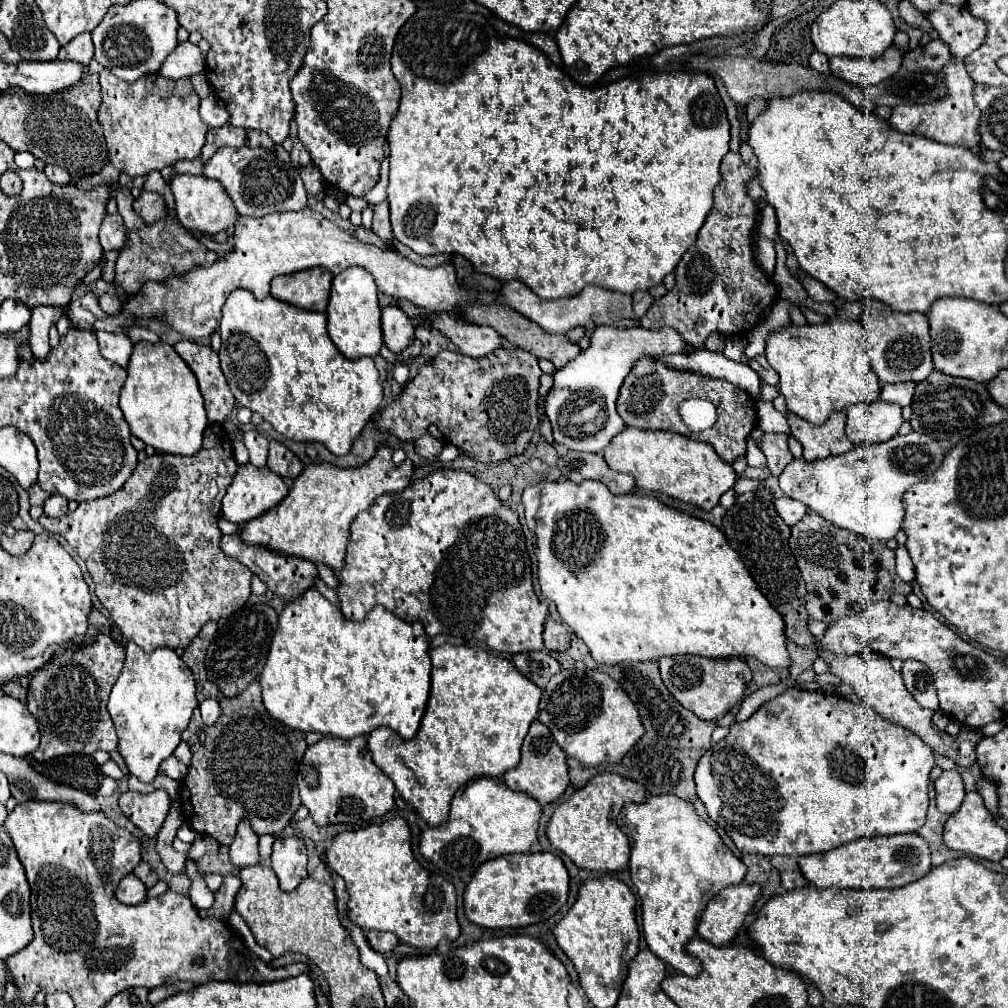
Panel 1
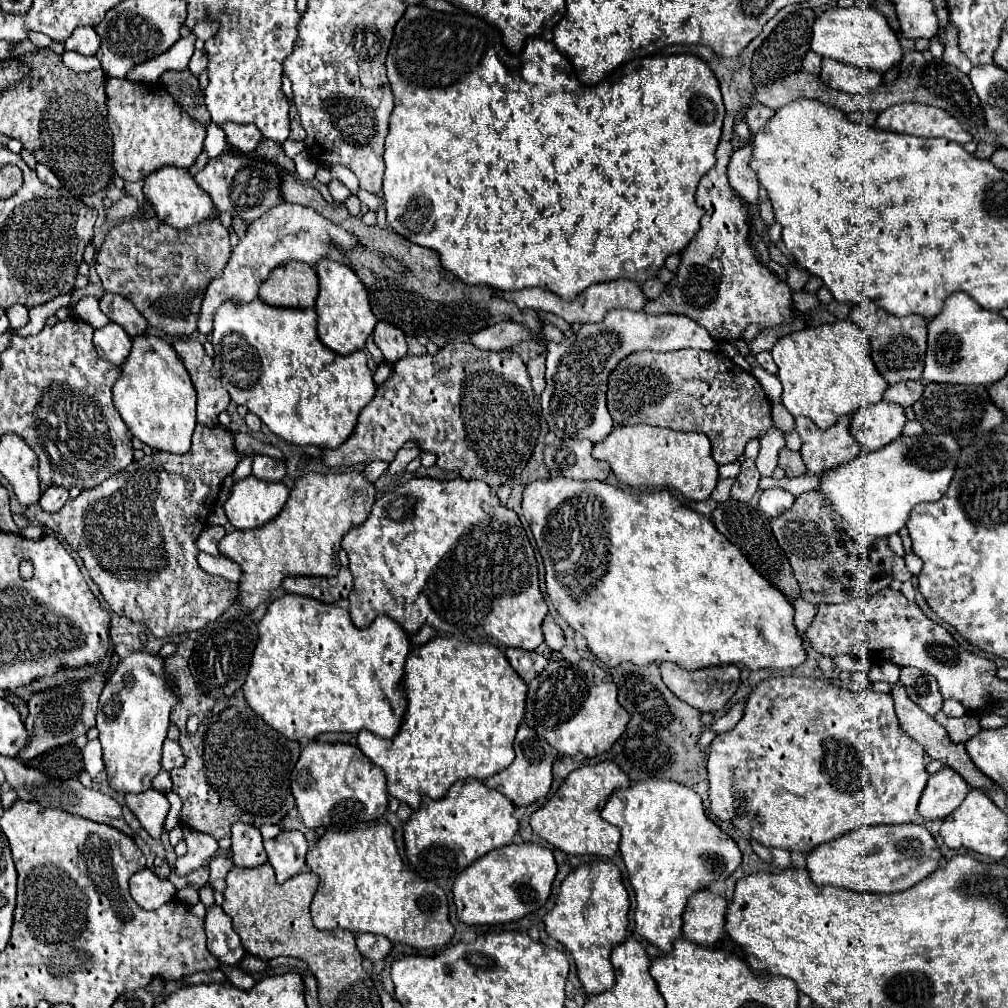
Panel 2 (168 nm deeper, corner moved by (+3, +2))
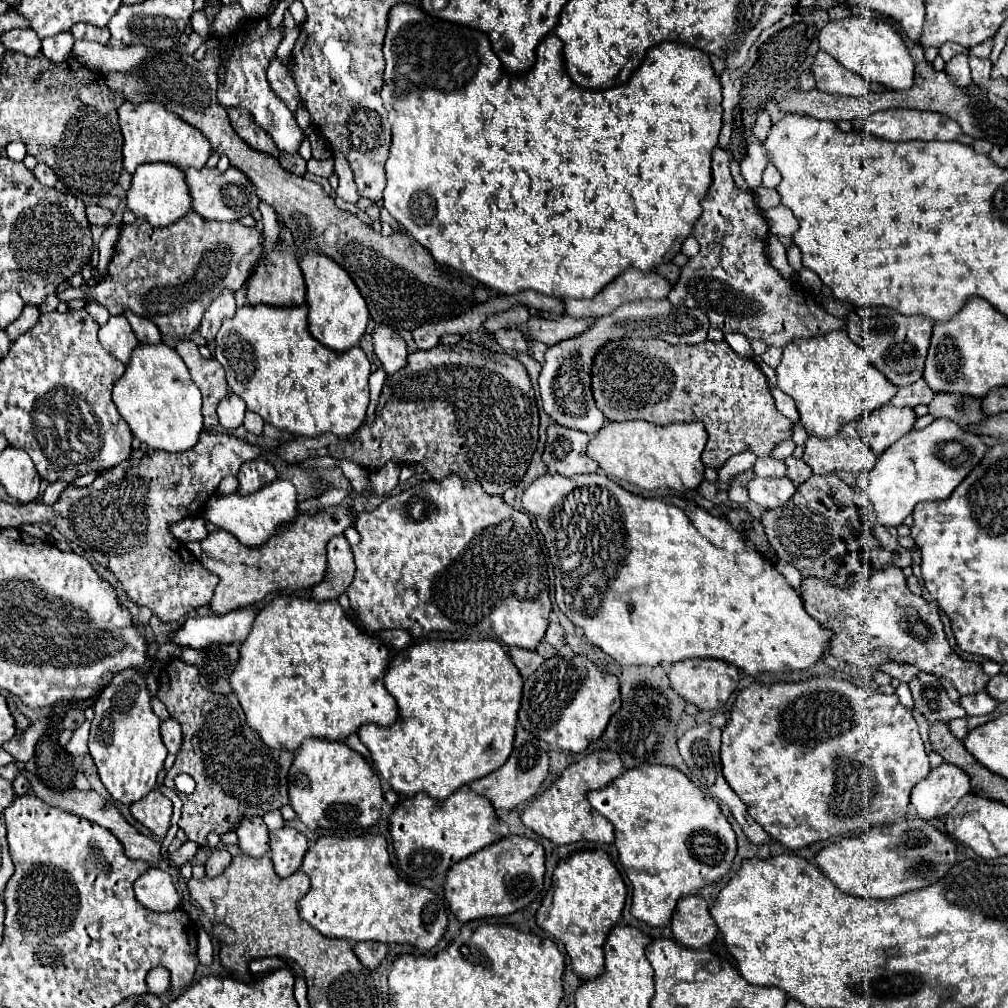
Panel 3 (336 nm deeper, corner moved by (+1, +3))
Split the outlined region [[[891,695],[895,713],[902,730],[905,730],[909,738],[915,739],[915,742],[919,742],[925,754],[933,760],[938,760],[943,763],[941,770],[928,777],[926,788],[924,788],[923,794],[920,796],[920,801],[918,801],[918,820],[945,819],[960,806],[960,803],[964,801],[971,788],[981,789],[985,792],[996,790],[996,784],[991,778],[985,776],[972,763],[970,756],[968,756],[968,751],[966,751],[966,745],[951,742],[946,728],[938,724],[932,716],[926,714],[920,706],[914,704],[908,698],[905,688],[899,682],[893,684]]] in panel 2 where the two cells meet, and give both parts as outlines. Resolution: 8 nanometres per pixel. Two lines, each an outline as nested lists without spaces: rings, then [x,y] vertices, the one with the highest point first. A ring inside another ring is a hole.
[[[899,682],[893,684],[891,695],[900,727],[902,727],[902,730],[905,730],[909,738],[915,739],[915,742],[919,742],[923,747],[925,754],[933,760],[942,762],[943,766],[950,767],[955,772],[958,772],[958,774],[964,778],[968,787],[981,789],[985,792],[996,790],[996,784],[991,780],[991,778],[985,776],[985,774],[983,774],[982,771],[972,763],[970,756],[968,756],[968,751],[966,751],[966,745],[951,742],[946,728],[938,724],[936,719],[932,716],[926,714],[920,706],[914,704],[914,702],[908,698],[905,688],[903,688]]]
[[[943,766],[928,777],[926,788],[918,801],[918,820],[945,819],[960,806],[970,790],[971,787],[958,772]]]

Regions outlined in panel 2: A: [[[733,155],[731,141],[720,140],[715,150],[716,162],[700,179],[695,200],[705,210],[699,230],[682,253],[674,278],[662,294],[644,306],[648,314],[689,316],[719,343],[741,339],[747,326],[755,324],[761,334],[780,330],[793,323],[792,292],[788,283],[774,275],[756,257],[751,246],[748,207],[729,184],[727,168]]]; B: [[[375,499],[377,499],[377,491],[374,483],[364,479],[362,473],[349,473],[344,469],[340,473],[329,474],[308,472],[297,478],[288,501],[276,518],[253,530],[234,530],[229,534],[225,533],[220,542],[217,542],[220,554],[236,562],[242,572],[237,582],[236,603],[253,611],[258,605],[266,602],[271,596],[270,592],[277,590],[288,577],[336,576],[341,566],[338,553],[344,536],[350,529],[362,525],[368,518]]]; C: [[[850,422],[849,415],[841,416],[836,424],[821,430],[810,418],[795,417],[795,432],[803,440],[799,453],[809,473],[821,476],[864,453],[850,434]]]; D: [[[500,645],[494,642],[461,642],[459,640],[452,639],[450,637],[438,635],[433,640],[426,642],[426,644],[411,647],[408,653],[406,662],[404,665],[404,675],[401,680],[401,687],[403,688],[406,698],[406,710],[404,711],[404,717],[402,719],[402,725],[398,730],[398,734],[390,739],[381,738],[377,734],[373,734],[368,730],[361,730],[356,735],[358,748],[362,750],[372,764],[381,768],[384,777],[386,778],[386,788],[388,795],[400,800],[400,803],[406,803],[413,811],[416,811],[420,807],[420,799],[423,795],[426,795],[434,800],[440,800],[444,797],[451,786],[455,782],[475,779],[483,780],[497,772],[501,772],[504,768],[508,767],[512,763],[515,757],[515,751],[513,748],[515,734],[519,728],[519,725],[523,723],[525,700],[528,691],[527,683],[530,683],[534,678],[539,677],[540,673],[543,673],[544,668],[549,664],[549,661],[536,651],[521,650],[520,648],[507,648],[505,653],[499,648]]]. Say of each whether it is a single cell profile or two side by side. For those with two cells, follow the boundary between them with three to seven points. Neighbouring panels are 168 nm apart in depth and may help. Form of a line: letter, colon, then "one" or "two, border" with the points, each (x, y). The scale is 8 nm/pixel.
A: one
B: one
C: one
D: two, border (505, 653), (504, 656), (511, 667), (527, 682)

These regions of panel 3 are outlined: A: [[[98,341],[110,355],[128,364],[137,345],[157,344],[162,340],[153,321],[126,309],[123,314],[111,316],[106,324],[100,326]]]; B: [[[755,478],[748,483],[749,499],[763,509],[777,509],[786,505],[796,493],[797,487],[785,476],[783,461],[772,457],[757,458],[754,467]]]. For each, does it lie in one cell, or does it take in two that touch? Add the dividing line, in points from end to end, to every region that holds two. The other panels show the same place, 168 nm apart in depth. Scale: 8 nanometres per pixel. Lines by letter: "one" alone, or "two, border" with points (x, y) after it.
A: two, border (123, 314), (132, 329), (139, 343)
B: two, border (755, 476), (770, 476), (784, 476)

